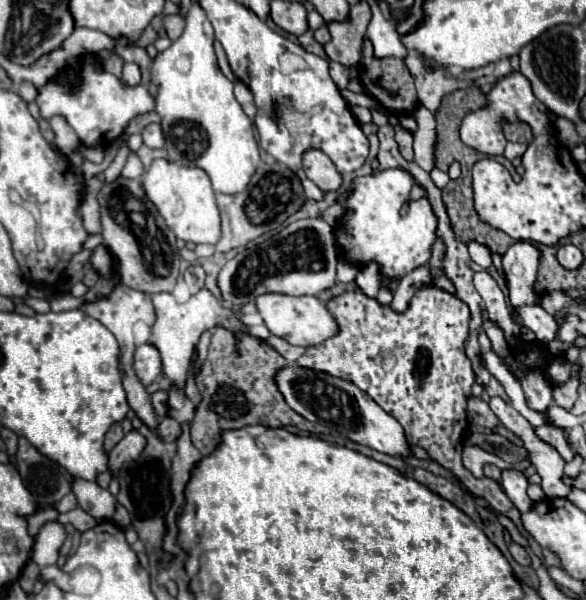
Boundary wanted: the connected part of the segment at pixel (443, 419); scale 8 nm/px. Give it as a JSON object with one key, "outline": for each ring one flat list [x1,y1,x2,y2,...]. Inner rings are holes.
{"outline":[[430,285,420,287,408,309,396,313,390,305,380,305,356,287,328,301,328,309,338,321,340,333,322,345,308,347,298,359,298,365,326,371,358,385,404,427,410,445,426,449,430,459,452,471,472,495,484,497,496,511,506,513,512,501,500,483,488,477,476,479,462,465,462,435,468,427,466,401,476,381,472,363,466,357,470,331,468,305,440,287]]}

